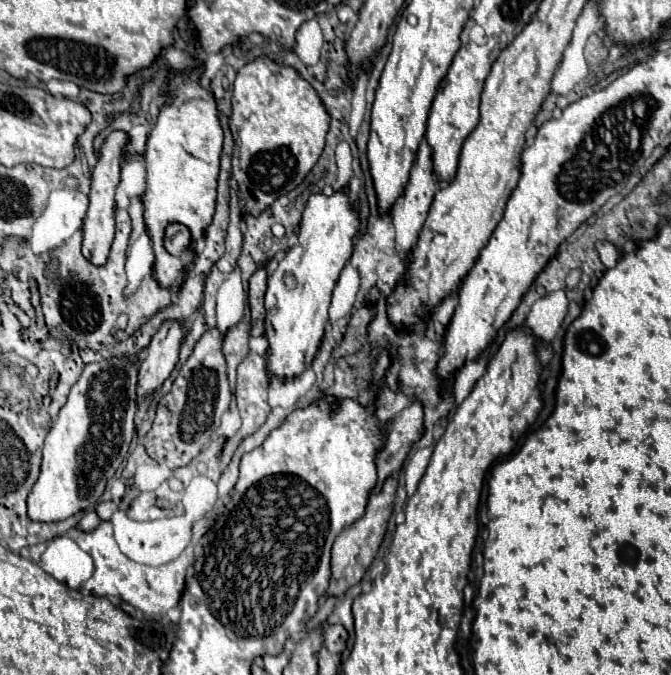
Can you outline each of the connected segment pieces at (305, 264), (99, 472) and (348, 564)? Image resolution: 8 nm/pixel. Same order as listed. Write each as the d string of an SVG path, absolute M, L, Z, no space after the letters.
M334 191L330 197L312 193L308 197L300 233L294 247L278 261L278 269L268 279L266 291L266 337L270 343L268 371L272 377L296 377L310 367L312 357L318 353L318 343L328 323L328 307L332 289L352 255L352 239L360 233L358 207L350 201L348 193Z
M136 355L136 357L110 357L100 363L88 363L84 367L84 373L72 387L66 405L60 409L44 441L42 471L28 497L28 515L32 521L44 521L44 523L62 521L78 511L96 507L106 487L106 481L116 473L124 455L128 455L130 441L136 435L134 415L138 411L138 393L136 393L138 363L140 357Z
M388 477L380 489L380 493L376 495L370 495L370 501L368 501L368 507L366 507L366 513L362 519L358 519L354 525L346 527L334 541L334 547L332 547L332 579L330 579L330 587L328 587L328 595L334 595L334 597L340 597L344 595L352 585L360 583L360 579L364 577L368 565L372 563L374 555L378 553L378 547L384 539L384 533L386 533L386 525L388 525L388 519L392 515L392 505L394 505L394 495L396 495L396 489L398 489L398 481L394 477Z

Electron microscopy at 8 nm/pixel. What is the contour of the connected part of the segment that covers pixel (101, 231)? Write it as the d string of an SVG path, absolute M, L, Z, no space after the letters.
M112 131L102 149L96 167L92 169L92 189L90 189L90 205L88 213L84 219L84 245L82 251L84 255L94 263L94 265L104 265L108 259L108 251L114 239L116 231L116 221L114 221L114 211L116 211L116 187L120 183L120 165L124 163L124 147L128 143L128 135L124 131Z

